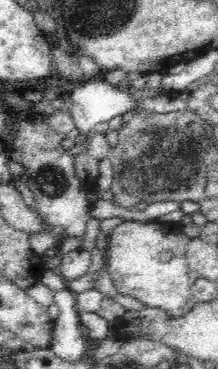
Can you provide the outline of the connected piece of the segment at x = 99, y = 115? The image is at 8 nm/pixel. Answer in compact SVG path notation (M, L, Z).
M103 72L91 78L83 78L79 82L73 82L73 90L69 92L71 98L71 116L75 122L75 128L81 132L81 136L91 136L93 130L97 128L99 122L109 122L115 116L125 116L127 112L143 112L147 114L147 110L141 104L141 94L131 90L131 88L117 88L113 84L109 84L103 78Z

